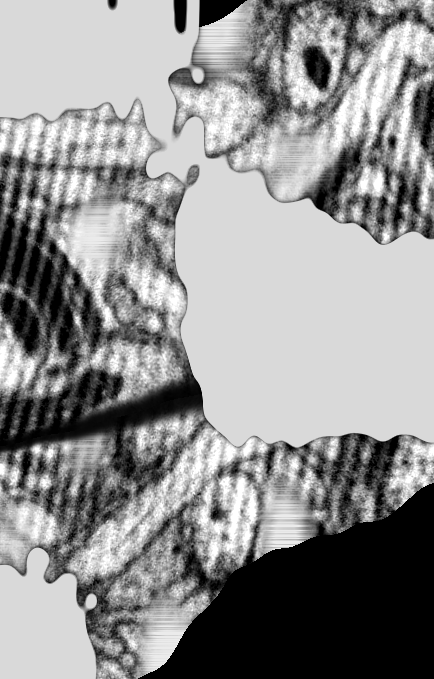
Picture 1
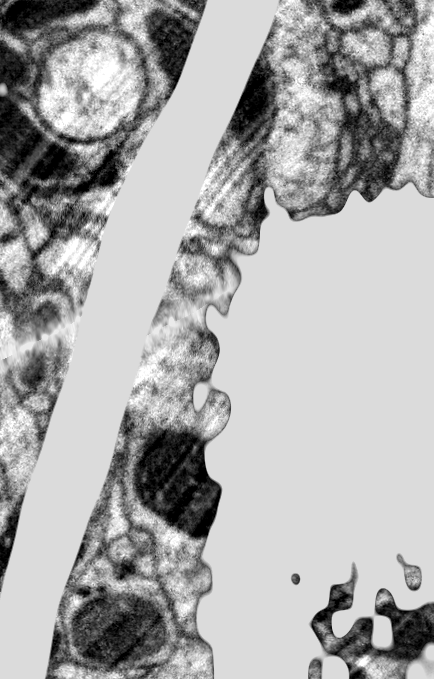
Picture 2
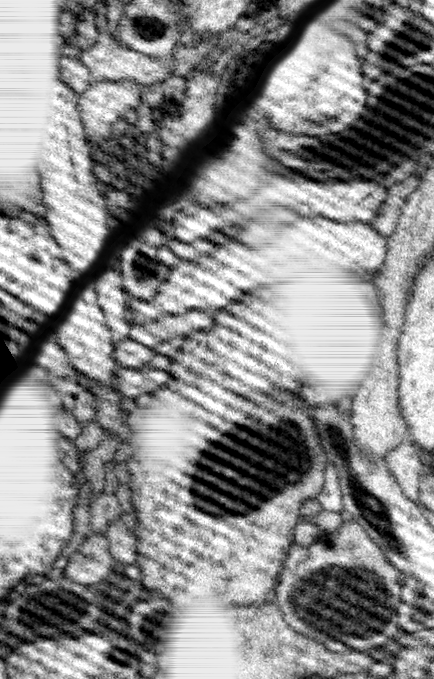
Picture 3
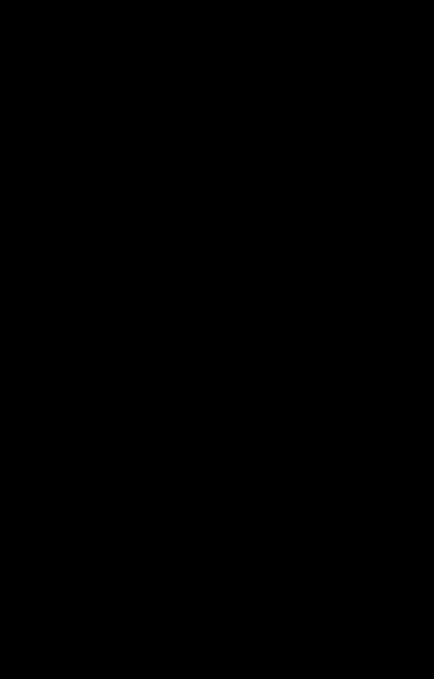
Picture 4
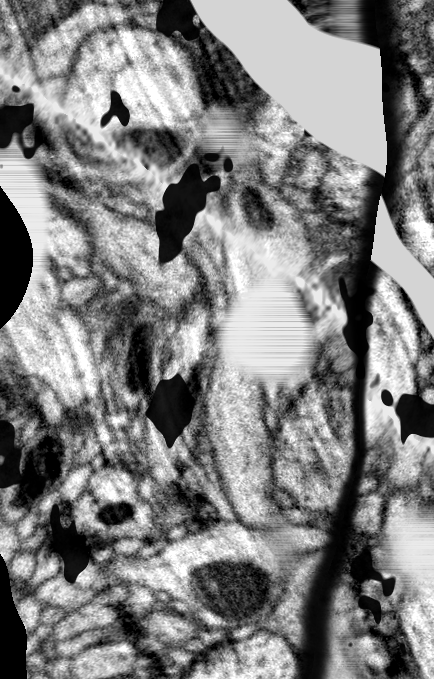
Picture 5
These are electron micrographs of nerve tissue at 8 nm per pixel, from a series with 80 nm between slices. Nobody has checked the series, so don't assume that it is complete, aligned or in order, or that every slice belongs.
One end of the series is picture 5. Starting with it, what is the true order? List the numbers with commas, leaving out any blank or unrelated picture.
5, 1, 3, 2

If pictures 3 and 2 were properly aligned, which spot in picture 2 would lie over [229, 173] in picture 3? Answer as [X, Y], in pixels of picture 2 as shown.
[217, 204]

